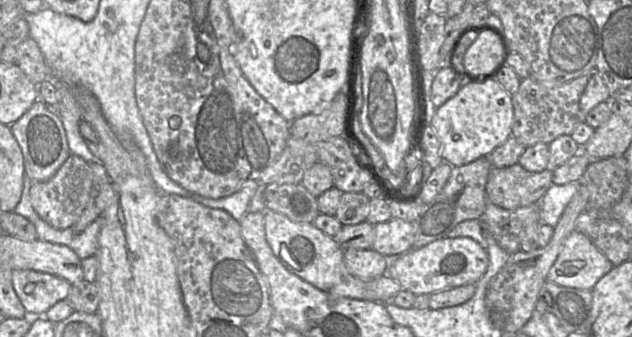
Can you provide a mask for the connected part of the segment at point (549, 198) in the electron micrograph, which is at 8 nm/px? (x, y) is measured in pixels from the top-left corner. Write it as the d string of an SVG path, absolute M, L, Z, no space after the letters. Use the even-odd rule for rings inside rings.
M579 183L553 184L539 201L541 224L547 224L555 228L578 189Z

